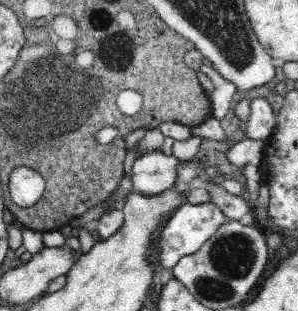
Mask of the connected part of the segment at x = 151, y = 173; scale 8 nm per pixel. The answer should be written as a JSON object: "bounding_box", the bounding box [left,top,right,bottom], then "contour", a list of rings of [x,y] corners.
{"bounding_box":[132,151,179,194],"contour":[[[153,151],[139,157],[132,166],[133,189],[135,192],[156,194],[171,188],[174,166],[179,161],[174,156],[165,156]]]}

